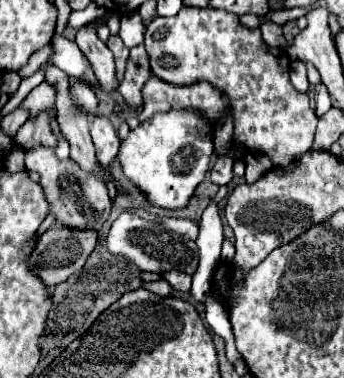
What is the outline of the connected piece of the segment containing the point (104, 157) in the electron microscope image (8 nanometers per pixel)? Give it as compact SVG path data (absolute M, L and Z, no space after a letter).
M93 116L93 122L89 126L93 142L95 142L95 150L97 150L97 160L103 166L109 166L113 162L113 158L119 152L119 138L117 138L117 130L113 128L111 120L107 116Z

